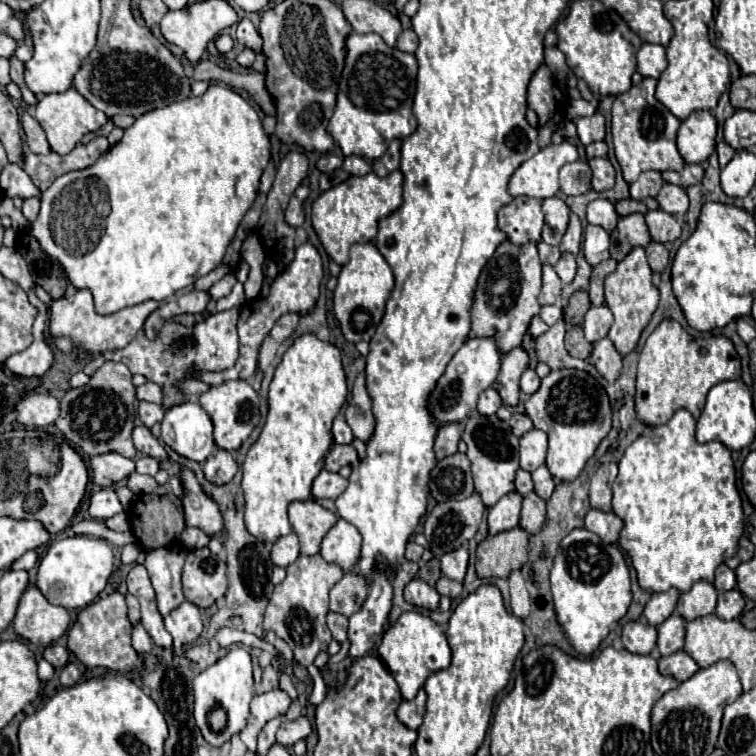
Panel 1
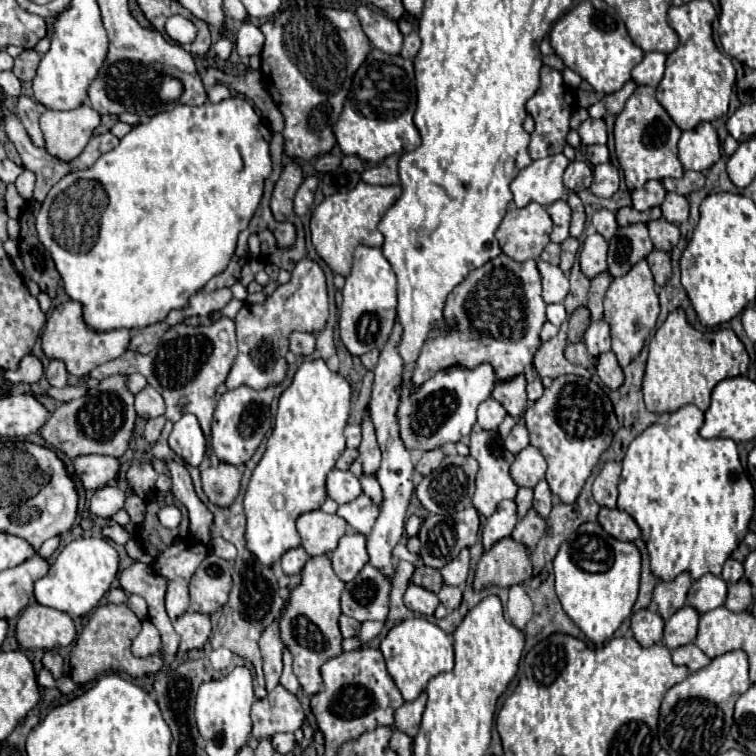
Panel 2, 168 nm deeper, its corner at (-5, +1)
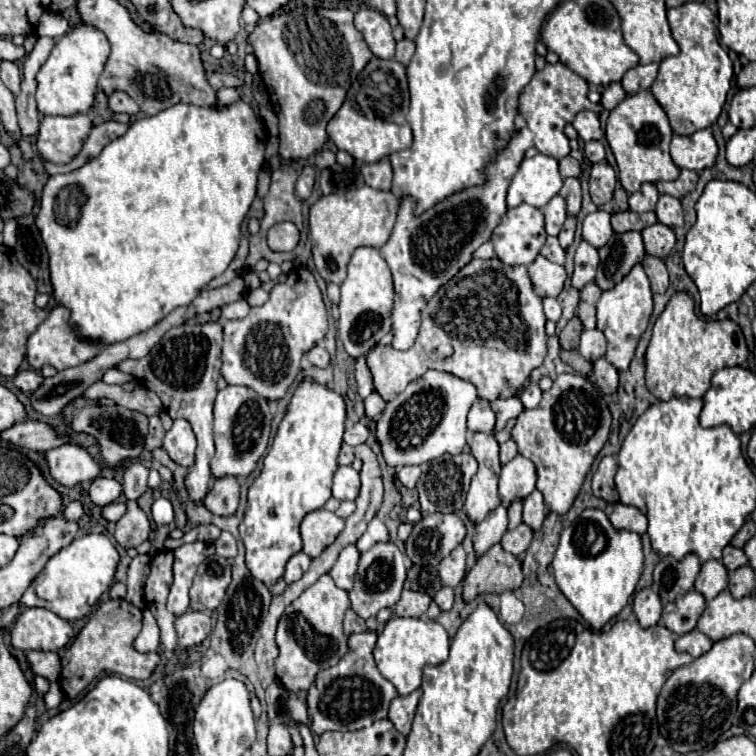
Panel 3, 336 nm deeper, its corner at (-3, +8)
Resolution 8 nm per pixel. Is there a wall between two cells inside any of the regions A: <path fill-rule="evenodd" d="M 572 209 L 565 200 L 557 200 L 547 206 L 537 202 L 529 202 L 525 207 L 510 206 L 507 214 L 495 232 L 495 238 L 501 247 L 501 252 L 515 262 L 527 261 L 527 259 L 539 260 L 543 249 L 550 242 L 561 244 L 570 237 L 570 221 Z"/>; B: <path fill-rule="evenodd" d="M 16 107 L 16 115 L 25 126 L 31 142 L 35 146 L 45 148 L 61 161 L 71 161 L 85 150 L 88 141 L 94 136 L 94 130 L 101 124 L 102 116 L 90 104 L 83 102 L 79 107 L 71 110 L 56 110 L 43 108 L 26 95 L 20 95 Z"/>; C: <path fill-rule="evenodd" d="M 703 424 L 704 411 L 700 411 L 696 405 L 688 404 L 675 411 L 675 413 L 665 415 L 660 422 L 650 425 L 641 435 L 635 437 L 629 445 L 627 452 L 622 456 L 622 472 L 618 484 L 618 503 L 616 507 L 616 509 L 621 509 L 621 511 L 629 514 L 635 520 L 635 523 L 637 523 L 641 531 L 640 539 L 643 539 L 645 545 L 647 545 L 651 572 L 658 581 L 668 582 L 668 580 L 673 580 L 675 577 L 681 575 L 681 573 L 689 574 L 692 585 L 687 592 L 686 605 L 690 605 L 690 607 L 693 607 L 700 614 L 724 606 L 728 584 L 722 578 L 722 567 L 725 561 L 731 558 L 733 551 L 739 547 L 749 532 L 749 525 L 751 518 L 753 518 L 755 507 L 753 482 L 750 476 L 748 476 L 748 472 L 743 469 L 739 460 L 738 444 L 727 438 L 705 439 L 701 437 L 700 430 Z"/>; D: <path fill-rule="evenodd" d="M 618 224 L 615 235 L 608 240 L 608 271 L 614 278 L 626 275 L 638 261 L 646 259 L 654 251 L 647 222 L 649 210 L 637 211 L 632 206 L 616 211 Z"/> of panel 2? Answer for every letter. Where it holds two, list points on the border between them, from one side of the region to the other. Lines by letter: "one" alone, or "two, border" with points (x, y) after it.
A: two, border (545, 206), (544, 208), (552, 223), (549, 235), (550, 241)
B: two, border (43, 108), (39, 115), (39, 127), (42, 131), (44, 147)
C: two, border (721, 576), (707, 572), (692, 581)
D: two, border (645, 223), (634, 222), (618, 226)

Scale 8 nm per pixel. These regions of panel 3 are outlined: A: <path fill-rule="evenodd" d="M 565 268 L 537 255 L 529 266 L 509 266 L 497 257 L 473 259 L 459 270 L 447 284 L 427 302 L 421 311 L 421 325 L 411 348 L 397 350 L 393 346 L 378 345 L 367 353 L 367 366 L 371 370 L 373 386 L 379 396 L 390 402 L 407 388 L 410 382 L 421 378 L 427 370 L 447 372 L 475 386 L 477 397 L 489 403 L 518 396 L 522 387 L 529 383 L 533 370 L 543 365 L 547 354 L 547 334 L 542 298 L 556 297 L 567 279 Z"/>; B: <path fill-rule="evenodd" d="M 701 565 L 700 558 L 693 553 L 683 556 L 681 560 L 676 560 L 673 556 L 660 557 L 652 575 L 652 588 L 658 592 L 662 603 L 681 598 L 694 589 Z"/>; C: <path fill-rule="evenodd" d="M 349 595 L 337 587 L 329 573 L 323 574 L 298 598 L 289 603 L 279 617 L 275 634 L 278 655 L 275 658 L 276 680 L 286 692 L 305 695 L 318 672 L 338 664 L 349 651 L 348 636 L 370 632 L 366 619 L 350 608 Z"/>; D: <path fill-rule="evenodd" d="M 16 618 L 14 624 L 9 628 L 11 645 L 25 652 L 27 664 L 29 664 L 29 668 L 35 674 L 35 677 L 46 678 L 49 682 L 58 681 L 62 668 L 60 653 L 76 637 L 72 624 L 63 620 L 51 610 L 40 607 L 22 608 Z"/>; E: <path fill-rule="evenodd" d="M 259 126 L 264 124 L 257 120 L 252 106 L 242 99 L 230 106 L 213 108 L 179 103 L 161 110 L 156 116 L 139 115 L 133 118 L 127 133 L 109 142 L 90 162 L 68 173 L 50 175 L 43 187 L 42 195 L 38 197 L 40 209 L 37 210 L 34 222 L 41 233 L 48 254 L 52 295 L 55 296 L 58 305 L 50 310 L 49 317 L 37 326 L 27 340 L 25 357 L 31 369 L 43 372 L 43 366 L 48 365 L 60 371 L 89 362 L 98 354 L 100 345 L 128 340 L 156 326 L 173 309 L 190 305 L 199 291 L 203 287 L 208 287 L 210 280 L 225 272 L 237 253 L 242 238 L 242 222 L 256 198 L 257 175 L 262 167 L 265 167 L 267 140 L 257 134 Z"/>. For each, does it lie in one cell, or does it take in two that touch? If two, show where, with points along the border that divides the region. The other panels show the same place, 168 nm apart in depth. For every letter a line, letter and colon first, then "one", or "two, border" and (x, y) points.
A: two, border (526, 266), (532, 290), (541, 299)
B: one
C: two, border (349, 608), (344, 614), (342, 624), (343, 631), (347, 637)
D: two, border (25, 652), (31, 649), (60, 652)
E: two, border (58, 305), (63, 305), (69, 311), (68, 324), (80, 337), (95, 341), (99, 345)

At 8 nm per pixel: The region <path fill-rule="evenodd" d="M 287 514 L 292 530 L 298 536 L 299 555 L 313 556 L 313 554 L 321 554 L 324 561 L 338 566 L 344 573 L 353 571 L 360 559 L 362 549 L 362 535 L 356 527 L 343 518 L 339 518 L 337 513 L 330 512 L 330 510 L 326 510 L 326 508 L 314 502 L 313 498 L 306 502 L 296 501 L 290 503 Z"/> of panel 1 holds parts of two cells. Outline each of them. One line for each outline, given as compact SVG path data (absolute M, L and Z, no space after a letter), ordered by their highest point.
M313 498L290 503L287 514L292 530L298 536L299 555L302 556L319 554L324 536L339 520L337 513L326 510Z
M339 518L324 536L319 554L328 564L338 566L345 573L353 571L360 559L361 549L362 535L358 529Z

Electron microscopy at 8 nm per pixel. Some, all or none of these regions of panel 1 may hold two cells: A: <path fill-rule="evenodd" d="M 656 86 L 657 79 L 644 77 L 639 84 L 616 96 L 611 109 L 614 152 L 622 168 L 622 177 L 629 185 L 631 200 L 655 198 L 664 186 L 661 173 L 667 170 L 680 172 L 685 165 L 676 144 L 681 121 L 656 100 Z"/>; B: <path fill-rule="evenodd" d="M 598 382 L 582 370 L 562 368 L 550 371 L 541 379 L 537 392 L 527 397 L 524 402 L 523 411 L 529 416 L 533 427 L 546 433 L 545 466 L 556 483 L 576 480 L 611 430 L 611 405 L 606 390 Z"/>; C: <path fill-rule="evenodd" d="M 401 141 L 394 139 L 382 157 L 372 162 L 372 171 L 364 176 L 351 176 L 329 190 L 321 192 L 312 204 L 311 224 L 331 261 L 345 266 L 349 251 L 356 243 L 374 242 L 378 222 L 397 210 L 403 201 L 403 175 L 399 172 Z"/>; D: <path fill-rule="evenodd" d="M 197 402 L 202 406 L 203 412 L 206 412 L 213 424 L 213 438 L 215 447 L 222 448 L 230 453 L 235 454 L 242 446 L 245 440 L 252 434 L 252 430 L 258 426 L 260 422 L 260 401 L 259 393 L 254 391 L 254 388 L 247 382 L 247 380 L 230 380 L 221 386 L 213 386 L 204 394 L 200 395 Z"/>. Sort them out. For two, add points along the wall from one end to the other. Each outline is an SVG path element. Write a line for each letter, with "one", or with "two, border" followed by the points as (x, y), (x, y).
A: two, border (660, 173), (653, 169), (644, 170), (628, 184)
B: one
C: two, border (398, 170), (391, 171), (384, 176), (377, 175), (372, 171)
D: one

